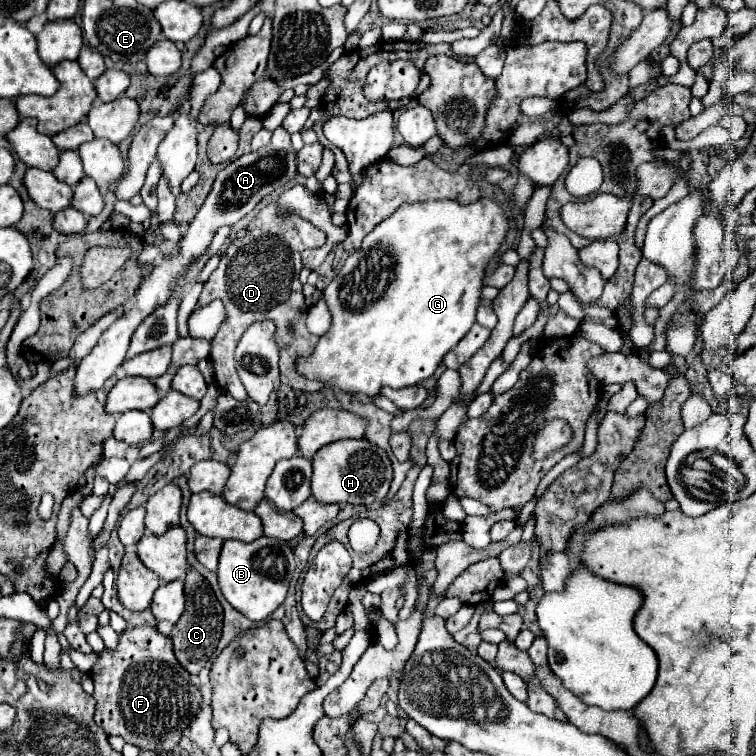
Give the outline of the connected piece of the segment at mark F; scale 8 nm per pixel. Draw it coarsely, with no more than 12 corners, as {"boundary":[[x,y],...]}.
{"boundary":[[152,626],[92,666],[94,722],[174,750],[200,688]]}

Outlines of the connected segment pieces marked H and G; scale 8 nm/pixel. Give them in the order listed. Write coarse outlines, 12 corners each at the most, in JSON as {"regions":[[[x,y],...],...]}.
{"regions":[[[368,440],[312,458],[320,504],[386,500],[392,466]],[[494,200],[406,204],[324,288],[296,372],[428,380],[476,322]]]}

